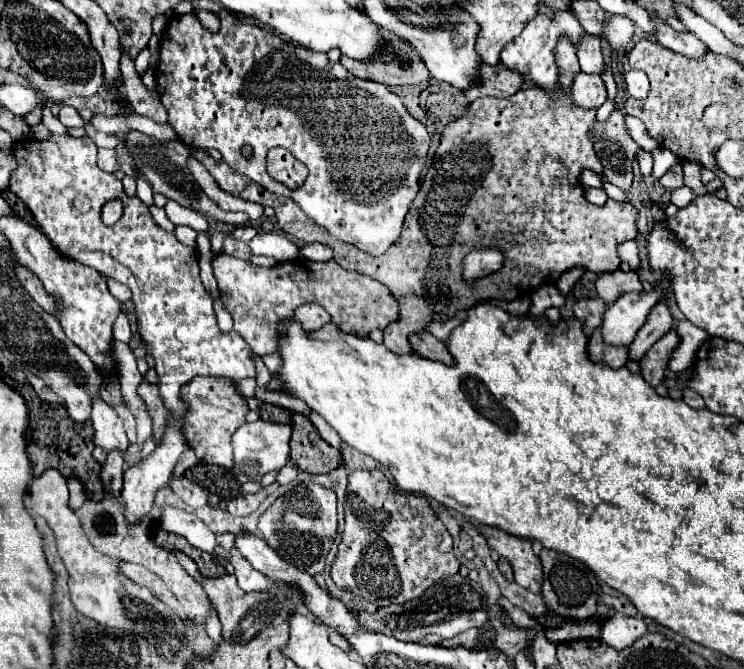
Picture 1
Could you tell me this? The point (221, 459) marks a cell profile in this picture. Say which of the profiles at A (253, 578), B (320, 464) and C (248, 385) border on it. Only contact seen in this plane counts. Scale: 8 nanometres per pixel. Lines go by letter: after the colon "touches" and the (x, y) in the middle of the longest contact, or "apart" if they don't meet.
A: apart
B: apart
C: touches (239, 391)

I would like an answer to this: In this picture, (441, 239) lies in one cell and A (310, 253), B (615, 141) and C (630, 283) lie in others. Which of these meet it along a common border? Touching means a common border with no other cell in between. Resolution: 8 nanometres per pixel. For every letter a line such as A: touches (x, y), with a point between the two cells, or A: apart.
A: touches (322, 243)
B: touches (594, 148)
C: touches (609, 271)

